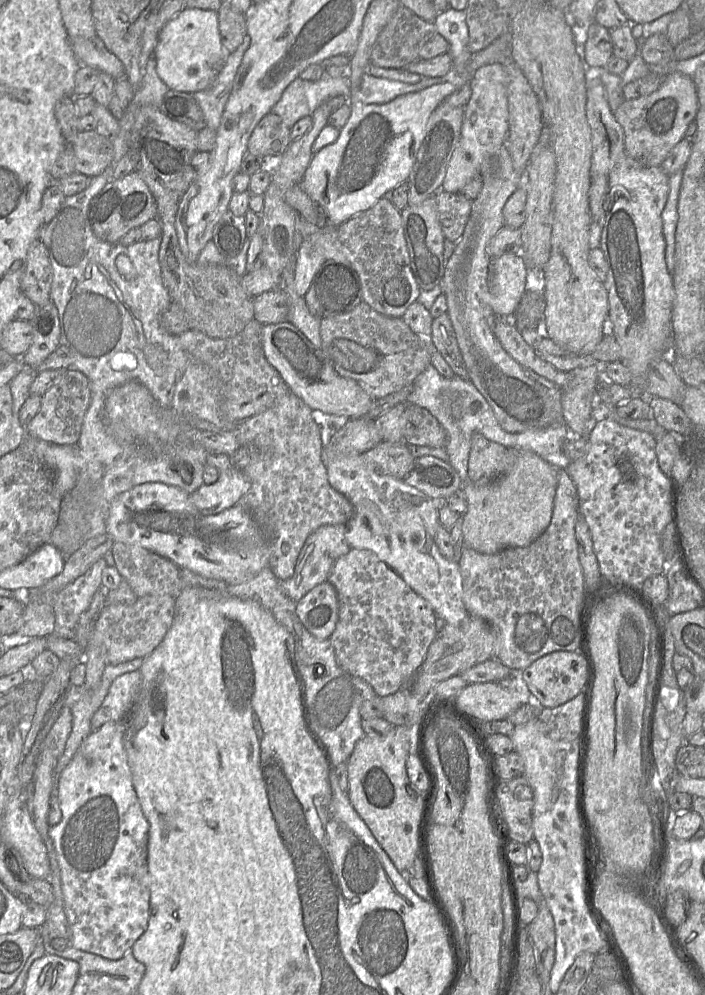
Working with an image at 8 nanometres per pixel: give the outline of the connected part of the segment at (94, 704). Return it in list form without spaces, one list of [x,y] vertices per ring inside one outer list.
[[[136,658],[119,664],[107,664],[101,681],[95,687],[85,688],[82,686],[79,689],[67,689],[64,705],[69,705],[72,711],[72,730],[62,754],[58,757],[54,772],[54,782],[51,780],[49,786],[55,797],[60,774],[79,749],[83,740],[92,732],[92,716],[104,701],[112,682],[124,673],[139,670],[142,662],[143,658]]]

